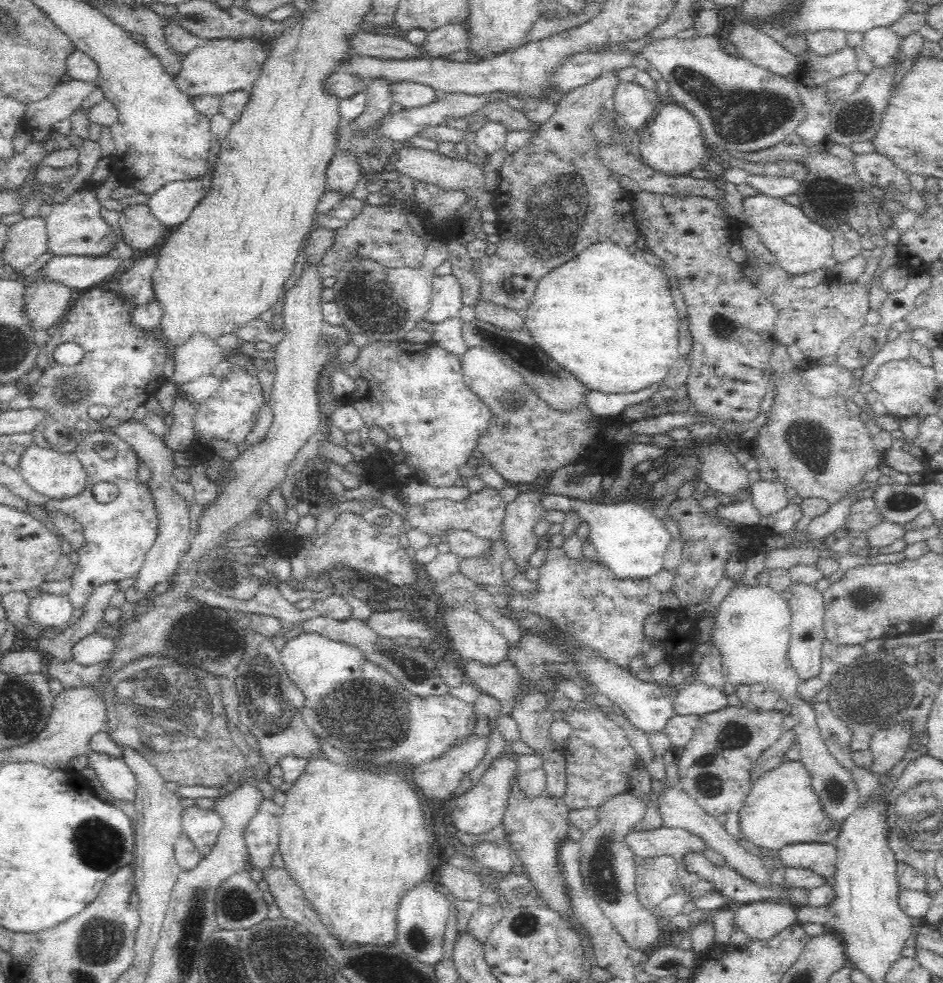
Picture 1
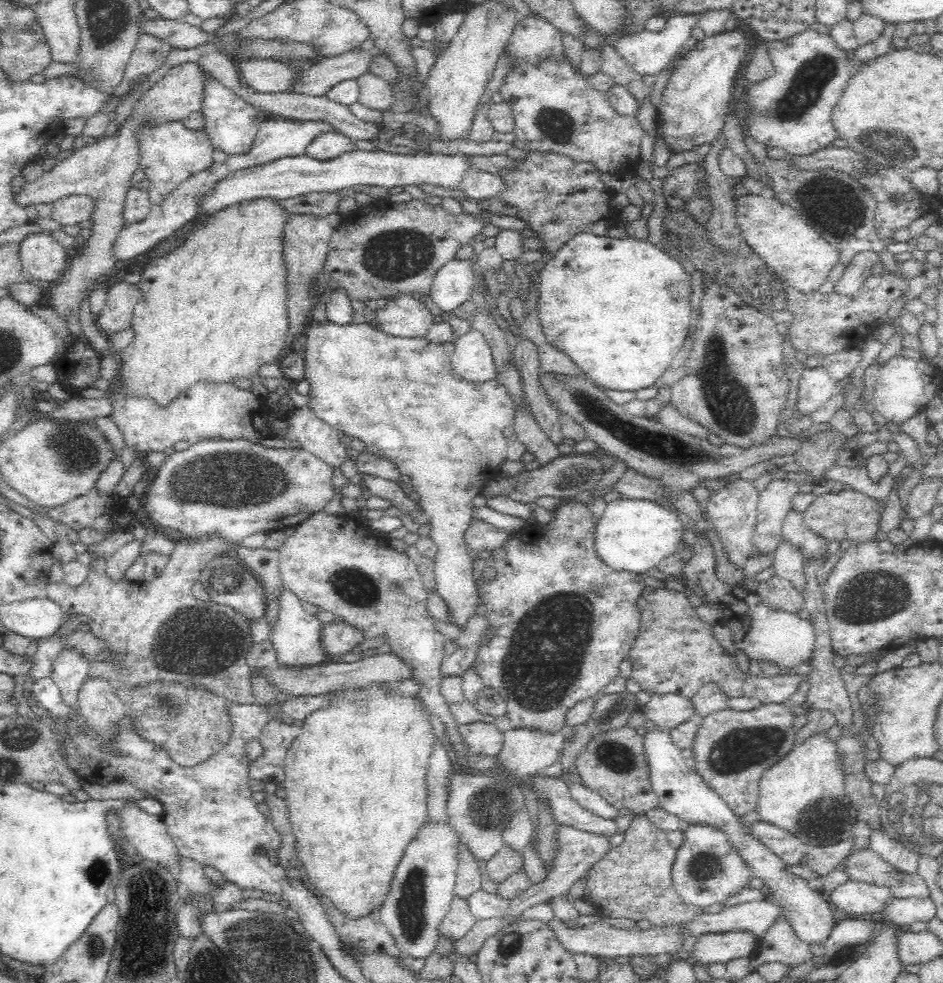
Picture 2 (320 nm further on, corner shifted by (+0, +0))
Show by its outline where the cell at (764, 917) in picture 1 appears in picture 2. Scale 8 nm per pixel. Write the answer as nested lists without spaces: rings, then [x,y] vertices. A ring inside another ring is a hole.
[[[748,930],[706,934],[696,941],[690,960],[708,966],[712,962],[728,962],[748,957],[759,946],[758,937]]]

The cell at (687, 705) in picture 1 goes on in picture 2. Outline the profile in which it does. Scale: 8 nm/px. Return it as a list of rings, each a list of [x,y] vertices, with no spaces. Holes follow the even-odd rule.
[[[678,693],[651,695],[639,711],[661,729],[673,729],[695,716],[696,707],[691,698]]]

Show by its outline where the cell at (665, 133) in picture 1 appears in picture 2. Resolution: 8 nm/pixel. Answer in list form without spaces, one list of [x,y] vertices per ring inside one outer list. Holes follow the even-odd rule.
[[[740,29],[724,30],[695,44],[672,70],[658,104],[656,138],[672,152],[686,152],[710,144],[722,132],[738,68],[750,45]]]

